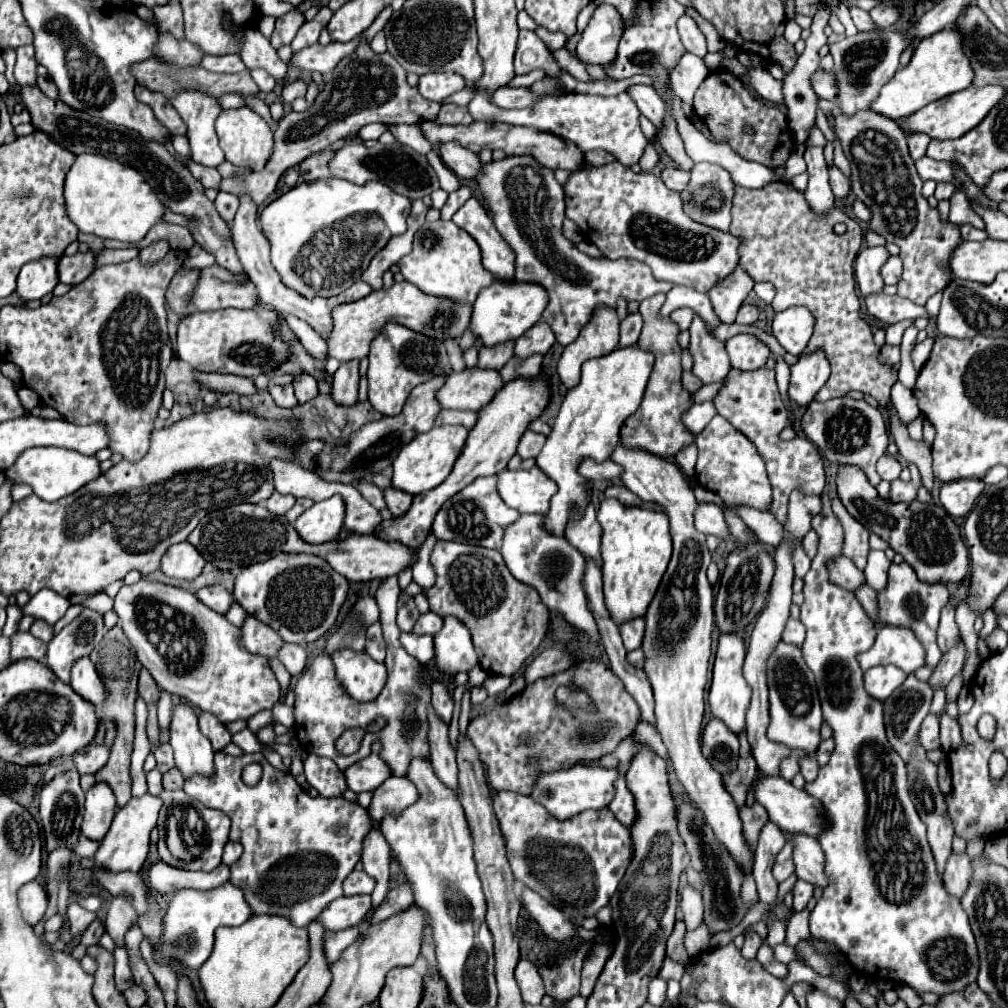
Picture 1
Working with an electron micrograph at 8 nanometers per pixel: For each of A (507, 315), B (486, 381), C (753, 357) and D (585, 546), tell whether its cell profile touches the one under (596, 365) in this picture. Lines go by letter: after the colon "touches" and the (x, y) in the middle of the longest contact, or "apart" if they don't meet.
A: apart
B: apart
C: apart
D: touches (585, 509)

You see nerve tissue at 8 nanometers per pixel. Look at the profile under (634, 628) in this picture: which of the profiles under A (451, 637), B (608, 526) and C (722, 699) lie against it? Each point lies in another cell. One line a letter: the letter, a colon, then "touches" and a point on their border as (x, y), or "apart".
A: apart
B: touches (631, 620)
C: apart

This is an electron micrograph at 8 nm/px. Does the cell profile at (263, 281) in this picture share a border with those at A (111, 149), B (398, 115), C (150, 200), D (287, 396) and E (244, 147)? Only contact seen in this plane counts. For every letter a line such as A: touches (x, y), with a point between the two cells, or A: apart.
A: touches (235, 249)
B: touches (250, 199)
C: apart
D: apart
E: apart

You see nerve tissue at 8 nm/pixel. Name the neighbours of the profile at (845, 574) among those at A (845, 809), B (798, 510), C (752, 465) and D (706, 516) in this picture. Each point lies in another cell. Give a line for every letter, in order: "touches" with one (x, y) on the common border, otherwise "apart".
A: touches (830, 580)
B: apart
C: apart
D: apart

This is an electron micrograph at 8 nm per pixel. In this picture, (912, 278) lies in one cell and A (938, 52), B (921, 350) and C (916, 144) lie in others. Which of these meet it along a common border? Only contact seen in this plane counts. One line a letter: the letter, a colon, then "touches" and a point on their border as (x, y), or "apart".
A: touches (885, 116)
B: apart
C: touches (908, 148)

